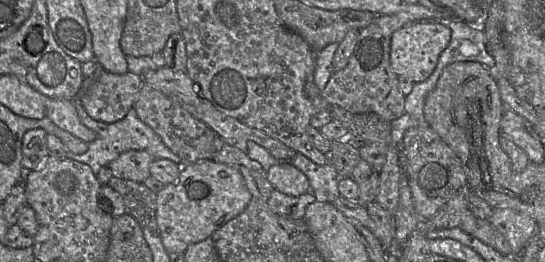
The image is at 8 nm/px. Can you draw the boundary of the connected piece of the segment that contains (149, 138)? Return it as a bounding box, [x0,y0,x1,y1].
[69,97,182,175]

